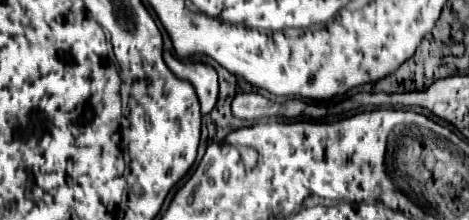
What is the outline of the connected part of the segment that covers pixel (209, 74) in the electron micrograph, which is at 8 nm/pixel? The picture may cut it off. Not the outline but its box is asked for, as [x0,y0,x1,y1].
[164,50,218,114]

